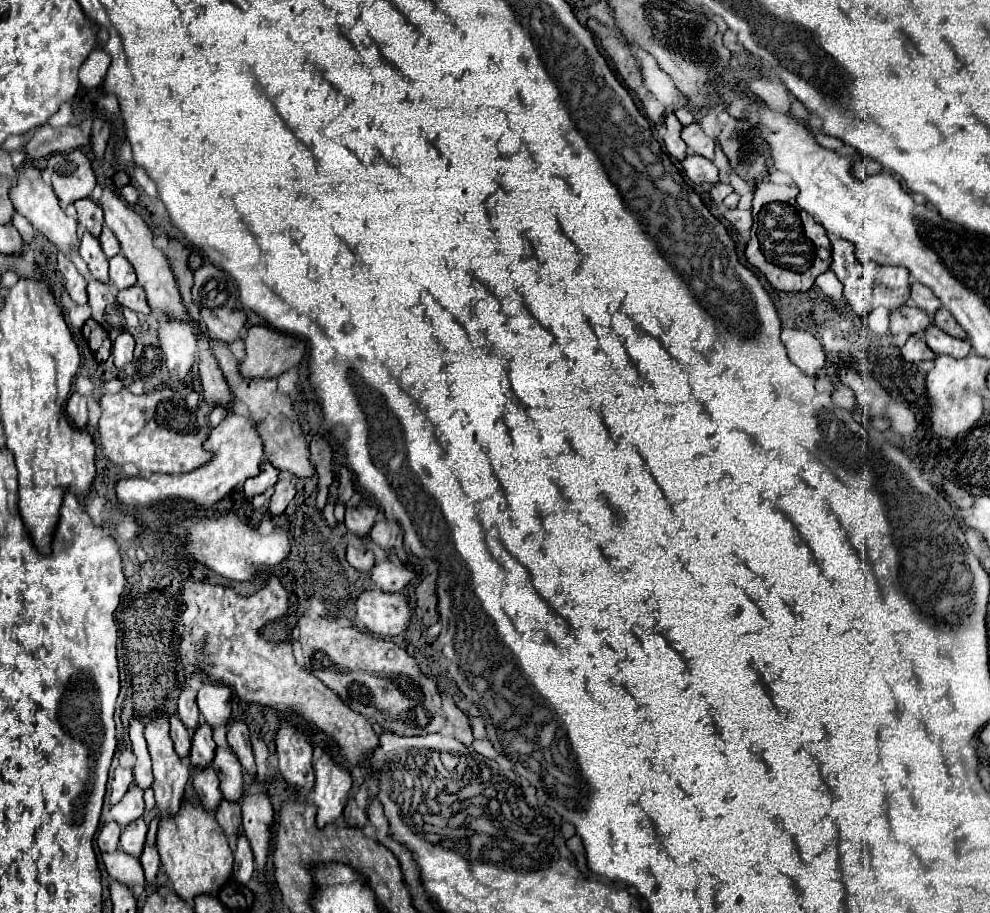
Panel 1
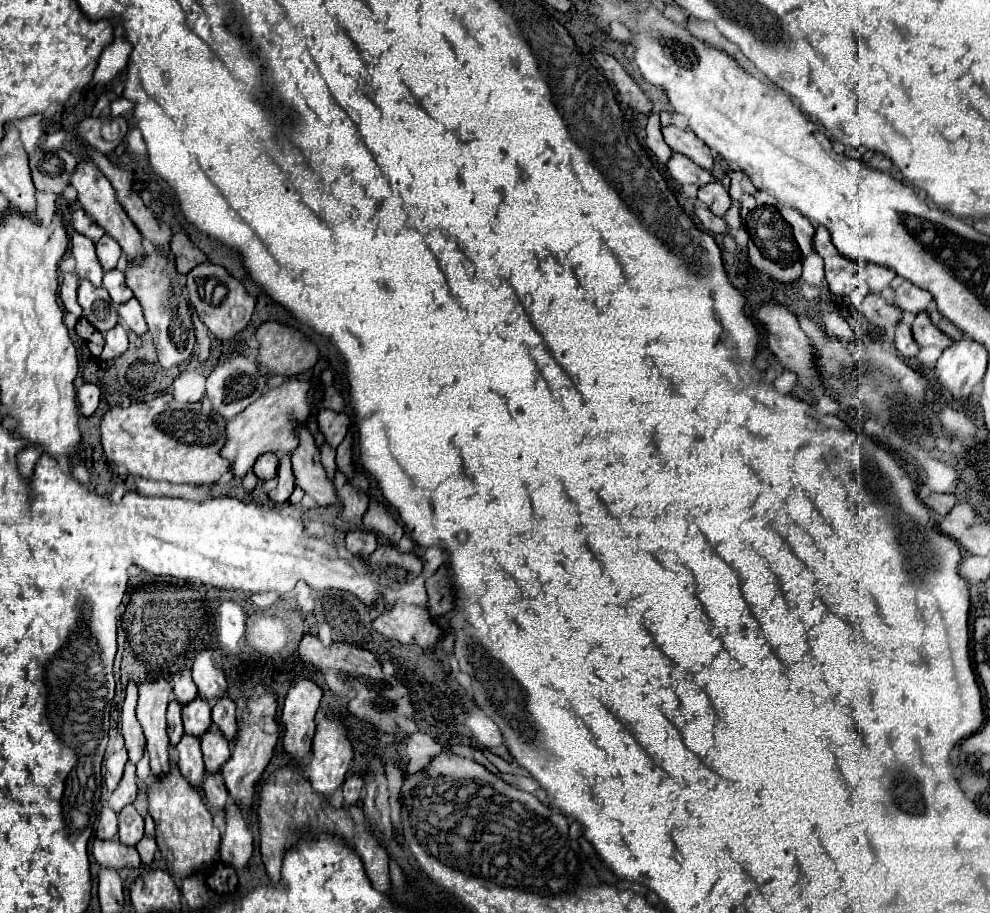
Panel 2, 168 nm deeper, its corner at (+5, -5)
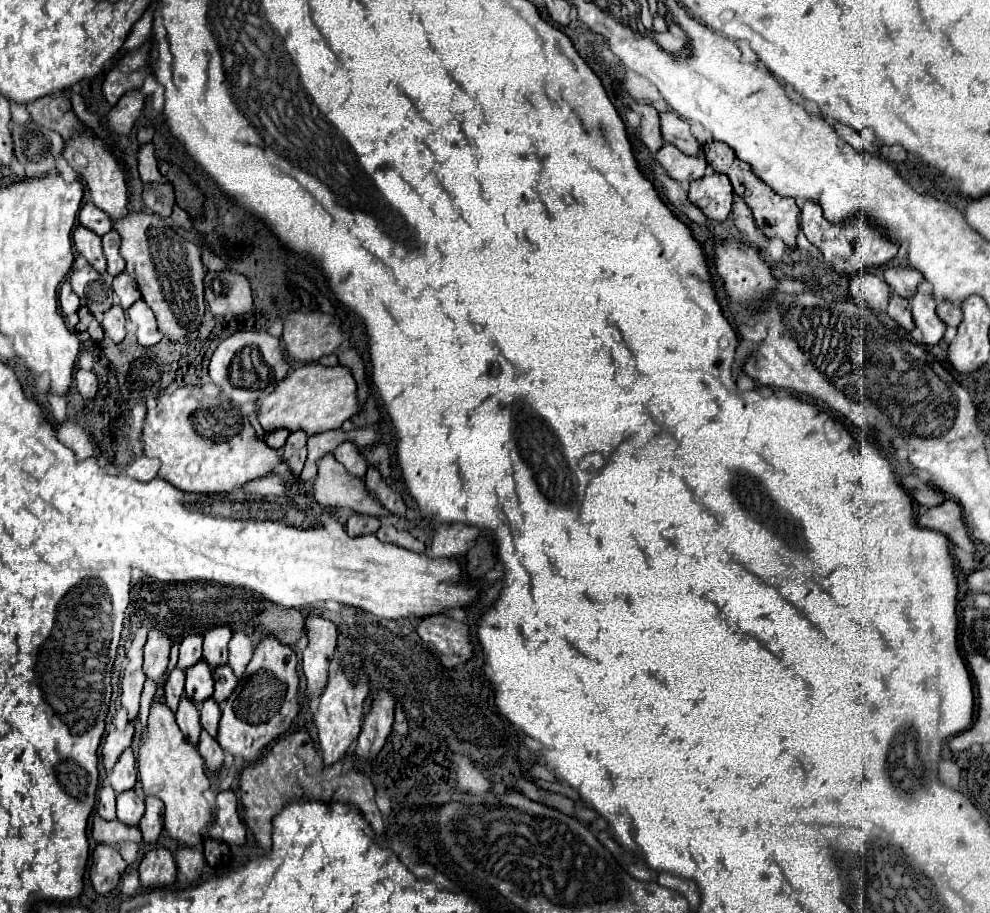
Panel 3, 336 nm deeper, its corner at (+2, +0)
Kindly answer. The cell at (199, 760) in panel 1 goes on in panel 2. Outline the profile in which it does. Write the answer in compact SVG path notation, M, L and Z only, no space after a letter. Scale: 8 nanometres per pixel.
M195 697L183 705L183 725L185 733L193 733L197 737L211 727L211 707L203 697Z

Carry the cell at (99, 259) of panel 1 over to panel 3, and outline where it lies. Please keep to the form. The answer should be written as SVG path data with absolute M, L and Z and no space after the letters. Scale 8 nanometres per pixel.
M78 226L74 230L74 246L78 250L80 256L84 256L92 268L96 268L96 272L104 274L106 272L106 258L104 258L104 252L102 252L102 242L100 242L100 236L96 236L92 230L84 228L84 226Z

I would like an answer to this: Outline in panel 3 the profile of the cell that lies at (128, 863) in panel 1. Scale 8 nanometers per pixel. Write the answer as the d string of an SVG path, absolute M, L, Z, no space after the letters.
M94 816L94 828L92 836L98 844L110 844L118 846L120 842L140 842L140 830L136 826L126 826L120 820L102 820L100 816Z

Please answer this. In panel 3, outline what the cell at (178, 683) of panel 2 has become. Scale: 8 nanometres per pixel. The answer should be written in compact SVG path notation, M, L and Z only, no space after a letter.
M188 634L184 642L180 644L180 658L178 658L178 668L188 670L192 664L198 664L202 660L202 636L198 634Z

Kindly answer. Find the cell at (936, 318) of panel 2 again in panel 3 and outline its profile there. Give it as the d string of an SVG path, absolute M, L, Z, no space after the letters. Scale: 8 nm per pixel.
M940 302L938 308L936 308L940 320L946 324L946 326L960 326L960 320L962 320L962 308L956 306L956 304L948 304L948 302Z

